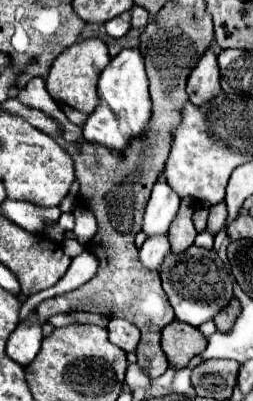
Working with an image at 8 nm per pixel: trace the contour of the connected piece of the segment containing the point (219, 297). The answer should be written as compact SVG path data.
M196 245L188 247L184 255L168 255L162 263L162 287L168 295L168 301L176 313L176 319L188 323L192 327L200 327L206 321L212 321L216 313L220 313L228 301L234 297L232 279L216 255L216 251L204 251Z

